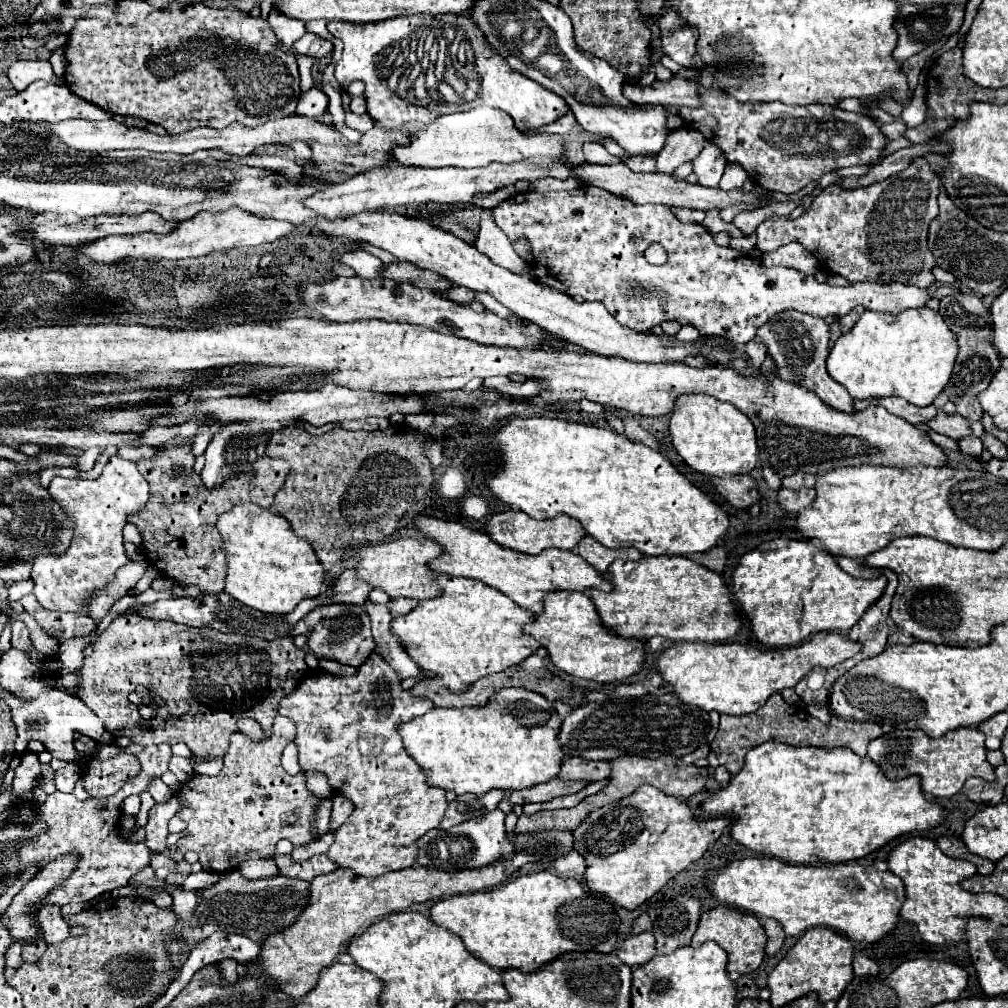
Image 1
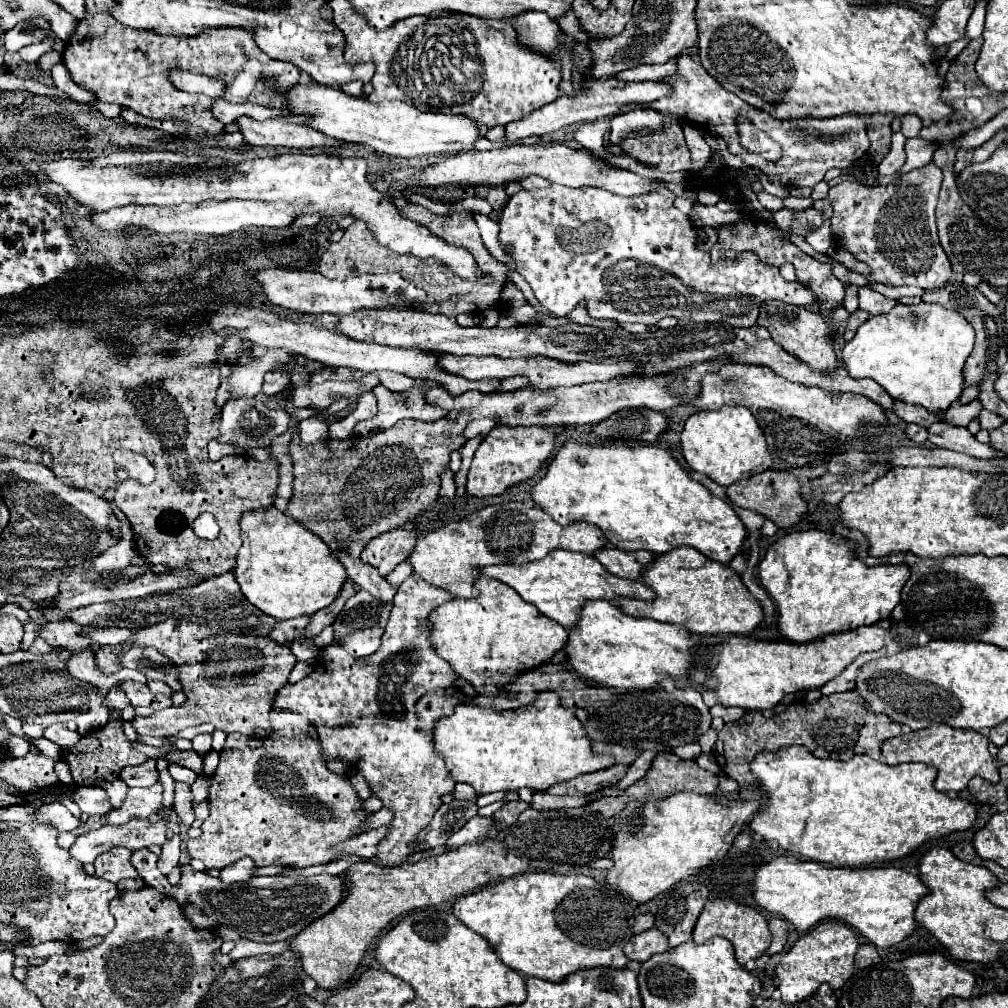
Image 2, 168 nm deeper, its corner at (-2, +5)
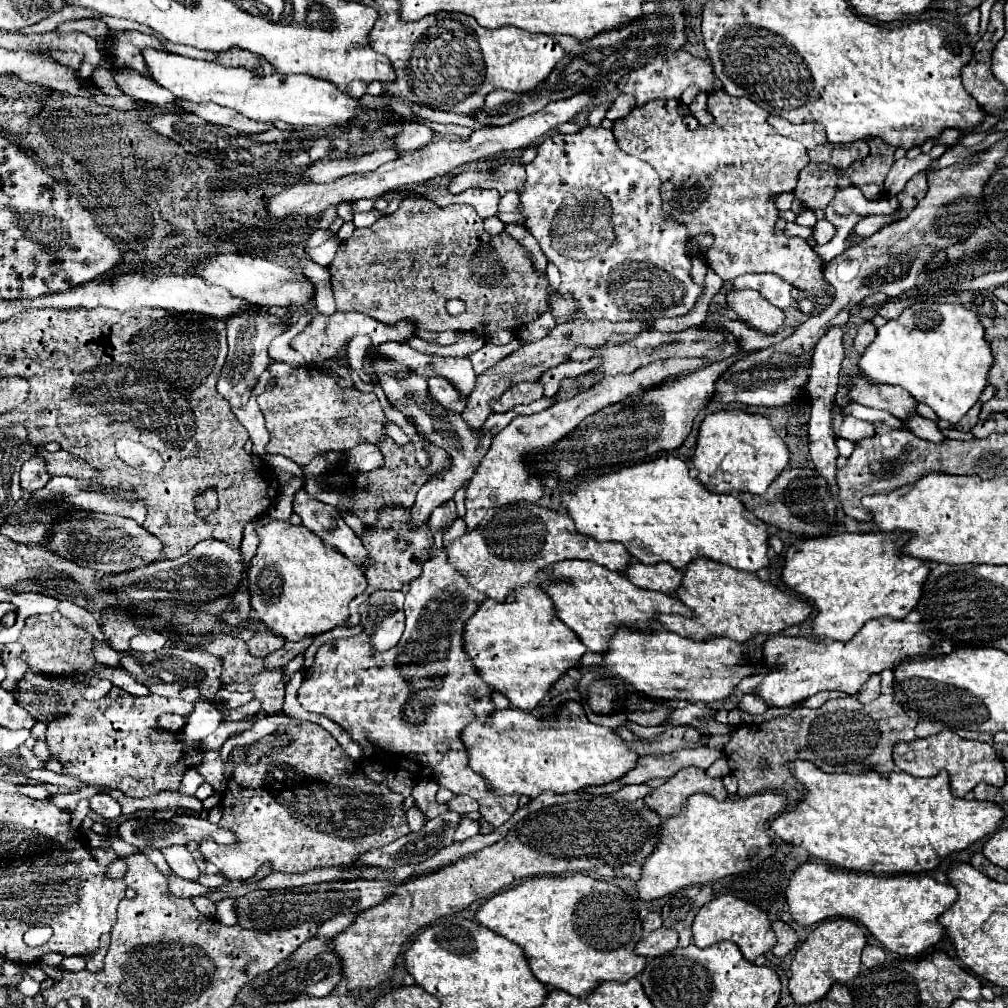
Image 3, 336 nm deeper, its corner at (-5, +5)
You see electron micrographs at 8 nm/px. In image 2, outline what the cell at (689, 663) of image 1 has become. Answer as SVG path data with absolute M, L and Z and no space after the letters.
M876 624L824 636L822 640L806 644L730 636L724 644L710 648L710 654L716 656L718 662L714 670L708 670L708 676L718 680L714 690L718 692L720 704L740 706L744 710L772 710L786 694L822 688L826 682L844 672L856 656L884 648L888 636L890 632Z

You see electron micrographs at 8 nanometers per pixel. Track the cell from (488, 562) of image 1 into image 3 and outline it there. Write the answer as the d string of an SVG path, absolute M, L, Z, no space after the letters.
M573 558L573 560L555 562L549 568L543 568L543 572L539 572L539 576L551 576L551 574L555 576L555 582L551 580L551 584L547 582L539 586L553 600L555 616L565 626L569 626L591 652L605 652L609 636L613 634L613 628L617 628L619 624L649 630L649 622L653 622L653 616L657 612L693 616L693 612L687 610L685 604L679 602L675 596L639 588L631 584L621 572L611 572L609 568L603 568L595 562L587 562L587 560L583 562Z

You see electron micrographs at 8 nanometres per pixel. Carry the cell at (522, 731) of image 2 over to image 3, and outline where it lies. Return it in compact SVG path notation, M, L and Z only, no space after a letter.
M567 700L547 718L515 710L515 722L509 724L507 716L497 710L489 716L489 722L473 720L461 732L471 770L483 776L487 786L497 794L525 794L535 798L543 790L553 790L555 794L575 792L593 784L609 784L629 772L637 762L635 752L611 728L587 720L579 702Z

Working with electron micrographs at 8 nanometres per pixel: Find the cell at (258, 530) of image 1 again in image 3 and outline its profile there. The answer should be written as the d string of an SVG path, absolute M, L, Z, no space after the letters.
M269 520L255 532L259 538L259 548L249 566L249 592L251 606L257 612L257 618L273 634L283 636L287 640L301 640L303 636L321 634L333 630L335 626L343 626L349 616L347 604L367 588L363 570L335 548L325 546L321 538L305 526L295 526L287 520Z

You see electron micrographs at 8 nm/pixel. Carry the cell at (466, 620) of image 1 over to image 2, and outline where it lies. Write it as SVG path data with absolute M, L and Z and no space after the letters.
M480 576L476 580L476 588L480 590L480 596L474 600L450 600L436 608L430 616L432 622L432 644L436 648L436 654L450 662L450 666L460 674L464 680L468 680L478 694L482 696L498 696L502 692L502 686L512 684L522 672L528 672L532 668L538 668L542 664L548 664L558 650L562 650L568 642L568 632L558 622L542 616L536 606L524 602L520 594L506 586L504 582Z

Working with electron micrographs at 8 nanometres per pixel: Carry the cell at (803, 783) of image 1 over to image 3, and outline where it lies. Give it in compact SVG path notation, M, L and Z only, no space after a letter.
M791 760L791 776L805 786L803 800L791 812L783 812L769 822L769 828L785 842L805 848L809 854L845 870L871 874L897 874L933 870L947 854L969 848L973 842L995 832L1005 814L995 802L955 798L949 792L949 774L941 770L931 778L915 778L907 772L881 774L867 770L863 774L827 774L807 760Z

